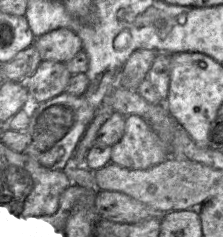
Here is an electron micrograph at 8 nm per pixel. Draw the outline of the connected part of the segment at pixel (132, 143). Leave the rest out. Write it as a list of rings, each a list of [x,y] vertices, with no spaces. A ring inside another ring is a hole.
[[[137,115],[125,117],[122,138],[111,147],[110,163],[145,172],[169,158],[169,151],[149,124]]]

